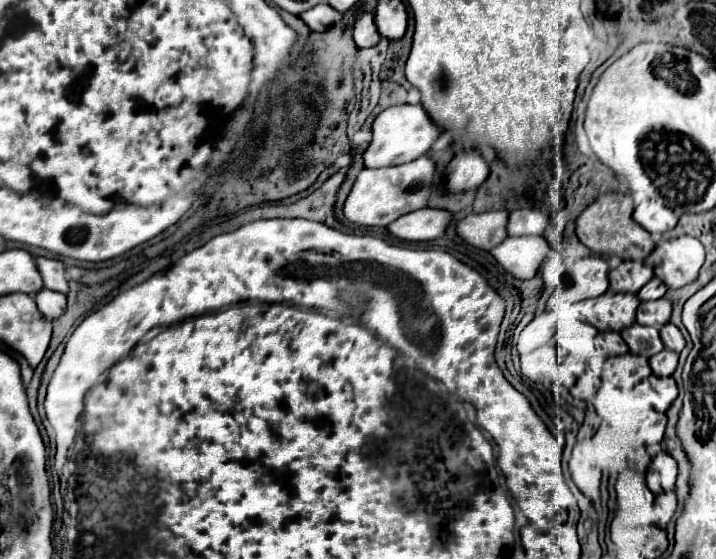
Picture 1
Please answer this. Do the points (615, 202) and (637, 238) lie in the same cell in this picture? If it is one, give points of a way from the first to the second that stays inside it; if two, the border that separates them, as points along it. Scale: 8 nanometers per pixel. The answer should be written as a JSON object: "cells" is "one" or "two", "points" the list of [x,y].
{"cells":"one","points":[[625,228]]}

